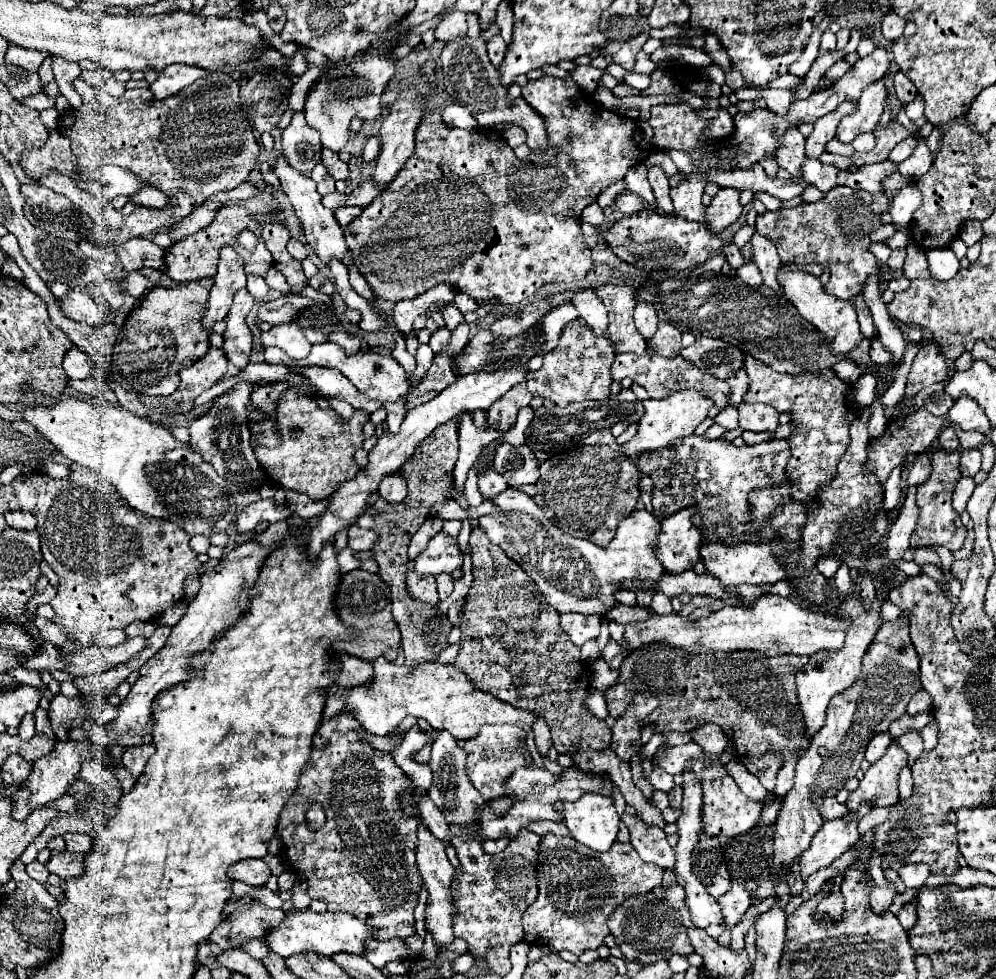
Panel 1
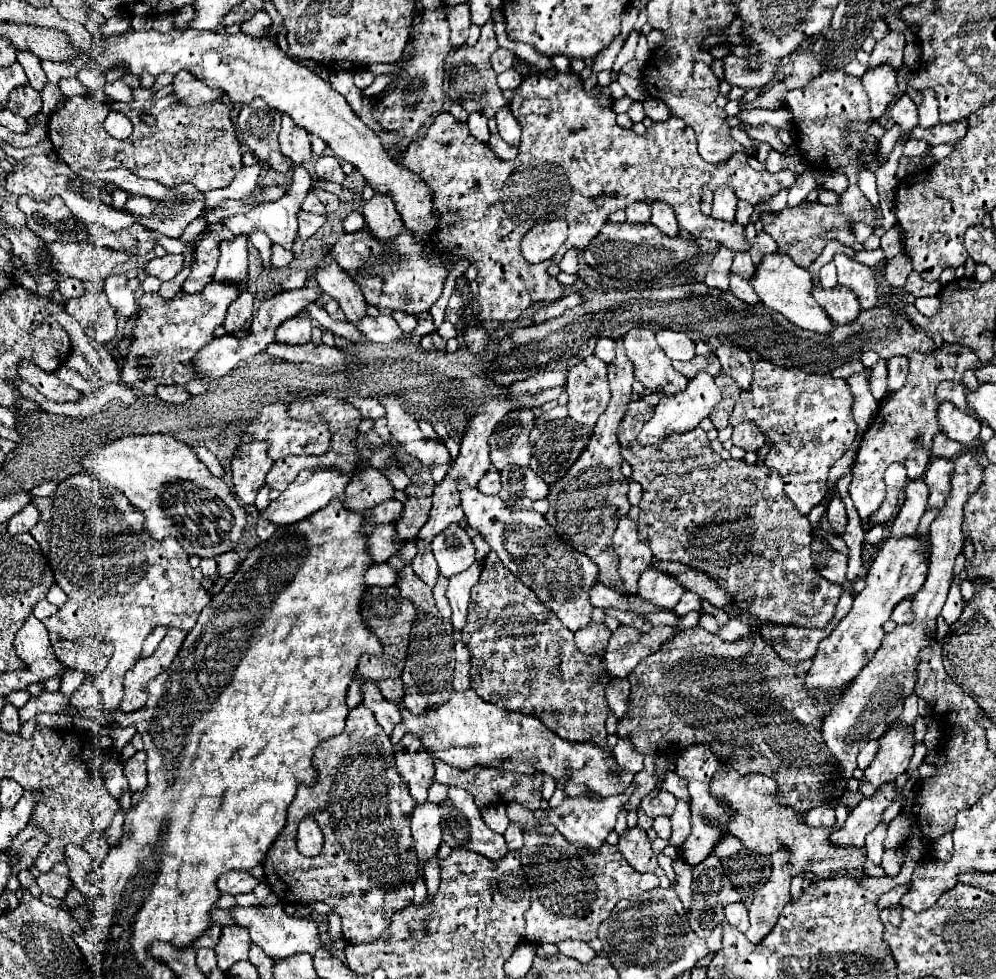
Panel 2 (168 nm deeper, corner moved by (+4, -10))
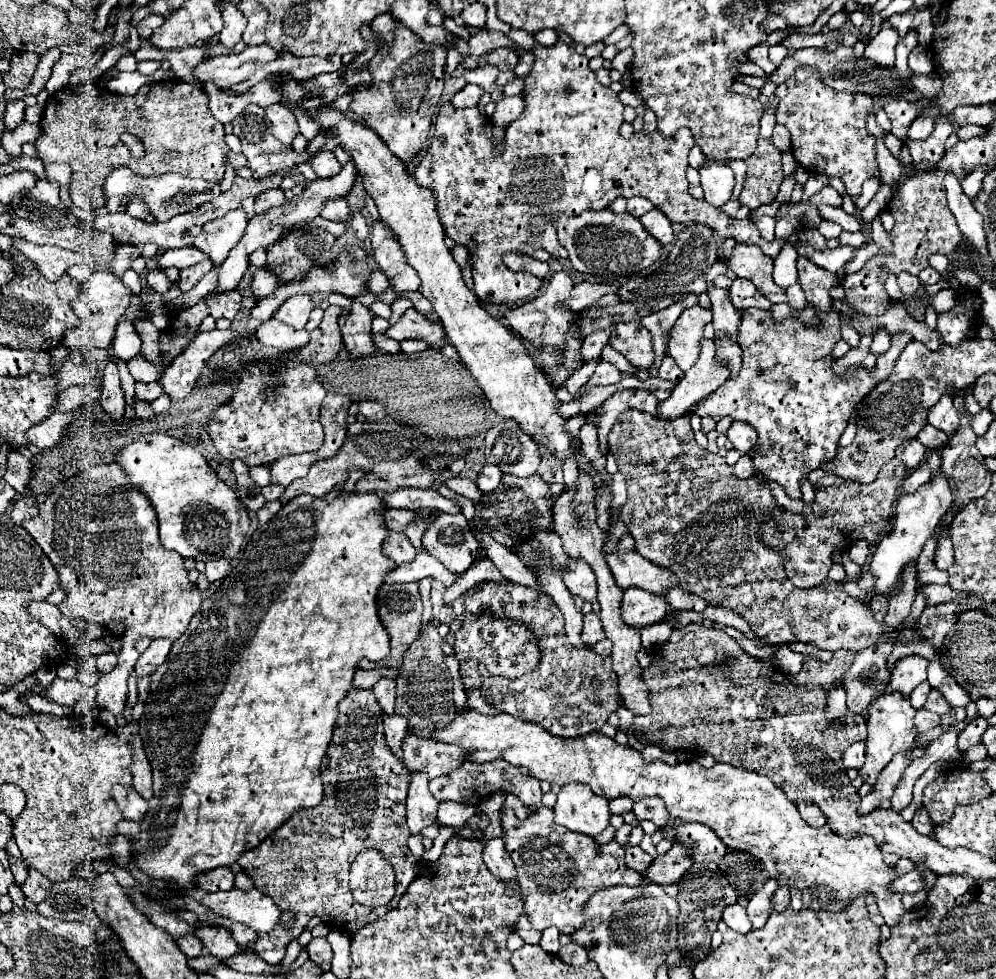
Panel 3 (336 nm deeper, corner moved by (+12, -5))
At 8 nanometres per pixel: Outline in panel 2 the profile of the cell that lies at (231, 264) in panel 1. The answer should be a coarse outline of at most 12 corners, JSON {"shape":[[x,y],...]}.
{"shape":[[248,236],[220,242],[214,280],[248,282]]}

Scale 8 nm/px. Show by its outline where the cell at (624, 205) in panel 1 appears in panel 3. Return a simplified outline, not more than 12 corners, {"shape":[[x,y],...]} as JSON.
{"shape":[[644,197],[628,199],[628,213],[642,217],[654,205]]}

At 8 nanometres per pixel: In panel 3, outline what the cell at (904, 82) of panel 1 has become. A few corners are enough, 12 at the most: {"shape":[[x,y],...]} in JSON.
{"shape":[[904,99],[884,105],[890,133],[904,141],[918,117],[916,105]]}

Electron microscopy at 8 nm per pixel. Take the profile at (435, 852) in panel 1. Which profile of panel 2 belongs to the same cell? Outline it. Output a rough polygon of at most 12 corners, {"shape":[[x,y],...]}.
{"shape":[[416,804],[412,838],[420,862],[442,842],[438,804]]}

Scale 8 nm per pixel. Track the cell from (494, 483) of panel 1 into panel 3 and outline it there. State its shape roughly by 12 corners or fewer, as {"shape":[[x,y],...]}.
{"shape":[[484,465],[476,485],[488,493],[498,487],[502,471]]}

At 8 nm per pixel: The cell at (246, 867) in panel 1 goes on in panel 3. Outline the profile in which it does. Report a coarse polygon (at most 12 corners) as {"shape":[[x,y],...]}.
{"shape":[[216,867],[198,875],[196,885],[210,893],[230,891],[234,871]]}

